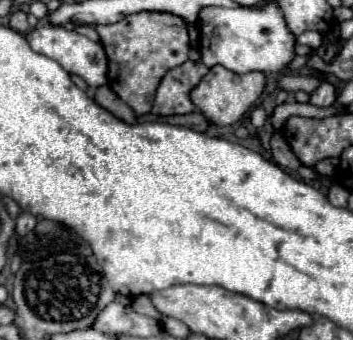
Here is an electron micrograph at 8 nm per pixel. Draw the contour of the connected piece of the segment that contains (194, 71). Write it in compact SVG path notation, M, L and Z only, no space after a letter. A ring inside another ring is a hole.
M185 61L177 69L171 69L163 79L155 95L153 113L155 115L185 115L195 111L189 93L205 77L209 67L197 61Z

